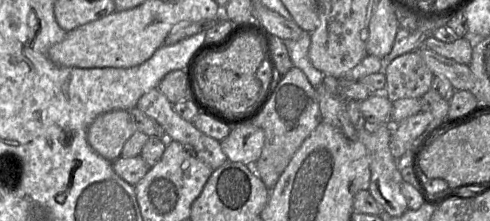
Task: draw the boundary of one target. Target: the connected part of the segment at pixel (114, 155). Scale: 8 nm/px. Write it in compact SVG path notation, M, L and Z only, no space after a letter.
M114 110L99 115L87 129L87 142L102 158L113 162L121 157L126 141L135 132L126 110Z

